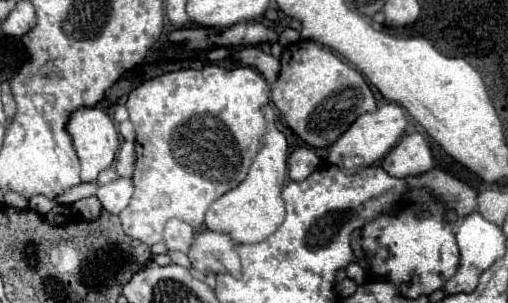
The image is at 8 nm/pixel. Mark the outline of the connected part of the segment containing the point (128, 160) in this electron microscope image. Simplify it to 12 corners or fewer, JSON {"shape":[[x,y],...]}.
{"shape":[[122,142],[114,160],[116,172],[130,178],[134,172],[134,144]]}

